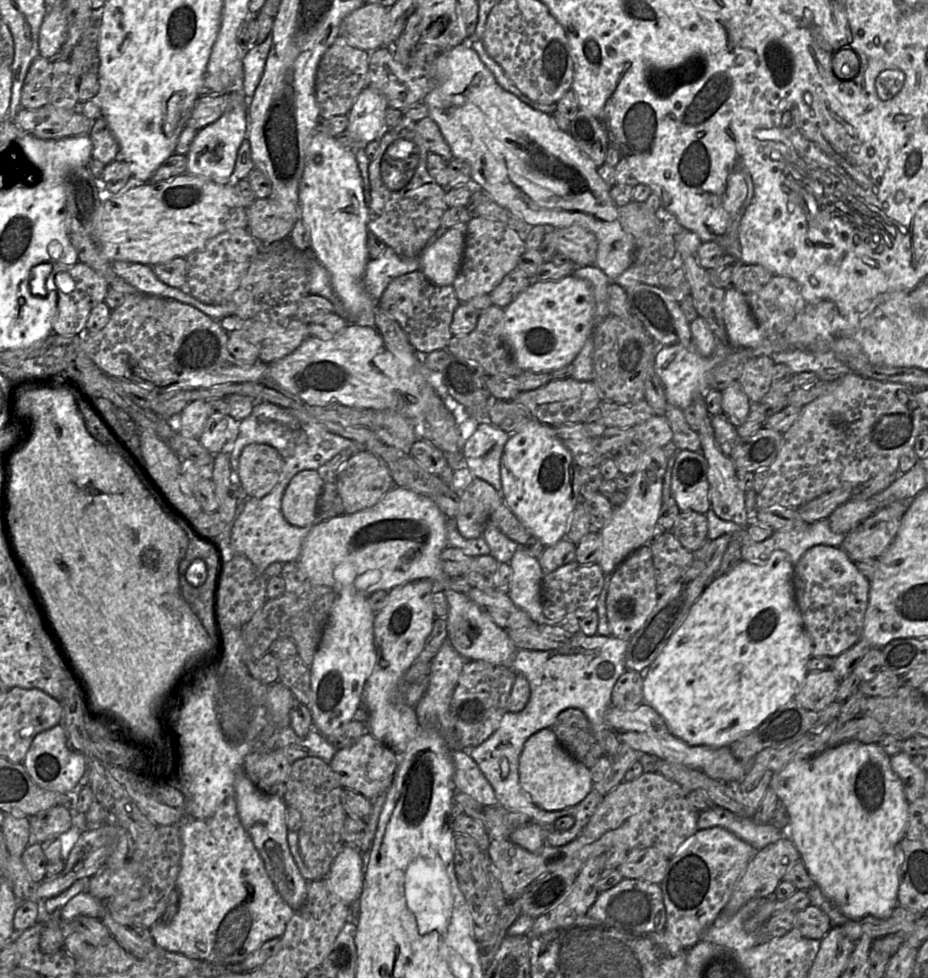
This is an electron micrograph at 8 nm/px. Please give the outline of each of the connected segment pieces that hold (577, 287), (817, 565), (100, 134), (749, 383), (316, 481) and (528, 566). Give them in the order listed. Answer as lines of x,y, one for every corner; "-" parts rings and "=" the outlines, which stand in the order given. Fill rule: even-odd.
572,274
558,280
531,282
504,308
502,338
523,370
552,372
571,364
594,330
591,285
=
816,545
794,566
793,587
804,627
811,638
812,657
837,657
862,636
869,581
840,547
=
104,117
94,120
89,137
92,142
92,159
107,165
119,157
119,144
=
766,355
751,358
745,363
738,382
751,403
759,403
770,391
773,364
772,358
=
302,470
294,475
282,498
282,512
290,524
304,527
314,523
324,485
317,470
=
519,548
509,565
512,568
512,580
508,596
534,622
546,623
541,599
541,585
545,574
539,560

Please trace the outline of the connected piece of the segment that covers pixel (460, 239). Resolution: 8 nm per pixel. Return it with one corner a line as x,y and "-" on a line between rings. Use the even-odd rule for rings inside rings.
466,224
448,229
419,255
421,271
435,285
452,285
460,270
465,248

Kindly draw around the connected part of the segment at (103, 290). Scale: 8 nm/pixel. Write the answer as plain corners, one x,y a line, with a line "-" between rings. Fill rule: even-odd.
82,262
56,267
53,281
58,298
52,333
57,335
83,334
86,332
86,322
92,309
104,302
109,290
107,281
94,269

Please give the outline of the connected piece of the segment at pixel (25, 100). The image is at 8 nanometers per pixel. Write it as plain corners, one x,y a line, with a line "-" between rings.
38,55
31,63
21,91
21,107
38,109
49,103
50,60

